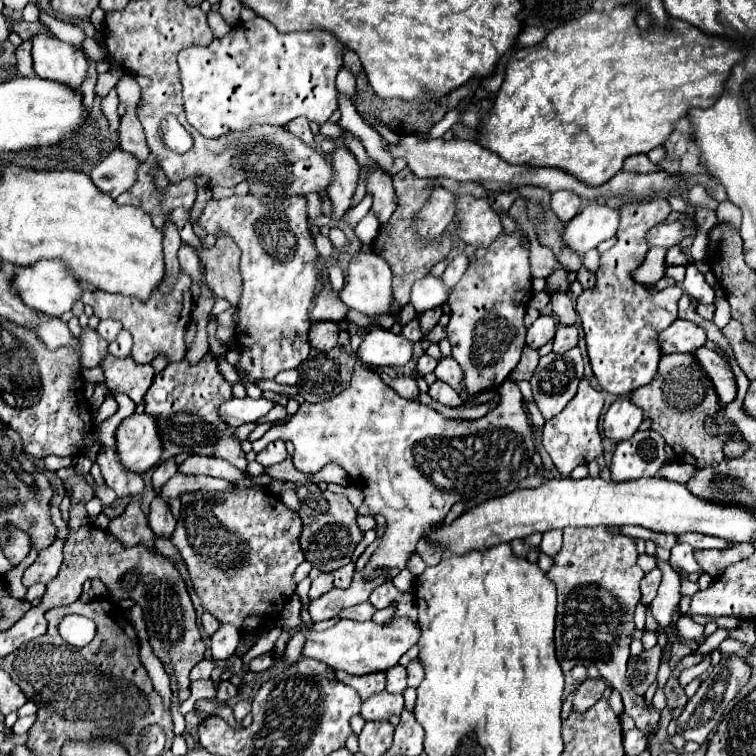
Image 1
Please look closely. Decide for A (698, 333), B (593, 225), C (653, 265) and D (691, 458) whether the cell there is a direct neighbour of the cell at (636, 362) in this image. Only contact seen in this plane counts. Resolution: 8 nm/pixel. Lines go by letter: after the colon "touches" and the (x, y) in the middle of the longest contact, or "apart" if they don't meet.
A: touches (661, 332)
B: touches (618, 222)
C: touches (637, 269)
D: touches (648, 382)

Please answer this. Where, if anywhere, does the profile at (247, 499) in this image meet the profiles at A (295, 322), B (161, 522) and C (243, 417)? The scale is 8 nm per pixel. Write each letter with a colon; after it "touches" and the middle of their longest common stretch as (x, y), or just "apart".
A: apart
B: touches (174, 528)
C: apart

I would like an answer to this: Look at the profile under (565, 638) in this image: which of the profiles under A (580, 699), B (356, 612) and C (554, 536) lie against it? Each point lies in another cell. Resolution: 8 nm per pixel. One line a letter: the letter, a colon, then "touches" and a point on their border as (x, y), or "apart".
A: touches (604, 680)
B: apart
C: touches (561, 545)

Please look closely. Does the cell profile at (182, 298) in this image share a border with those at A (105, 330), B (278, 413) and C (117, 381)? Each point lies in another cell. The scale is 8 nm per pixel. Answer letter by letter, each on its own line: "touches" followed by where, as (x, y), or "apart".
A: touches (115, 320)
B: apart
C: touches (138, 361)

